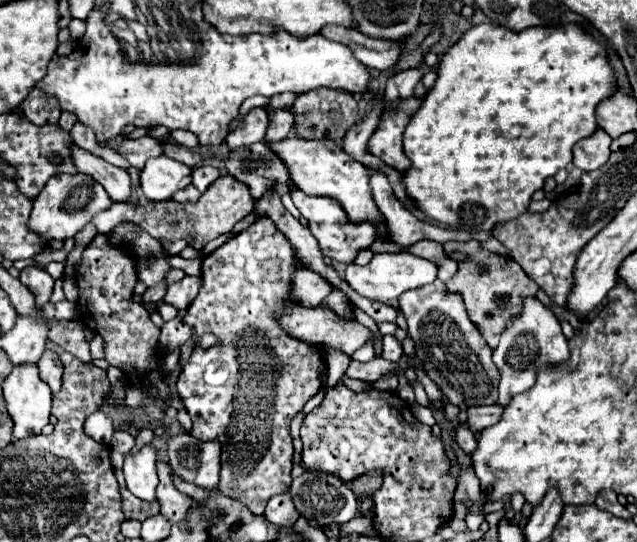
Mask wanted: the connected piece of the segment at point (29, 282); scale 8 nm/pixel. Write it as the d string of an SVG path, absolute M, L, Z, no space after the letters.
M26 266L24 270L20 270L20 282L34 294L38 306L44 306L50 302L54 278L44 268Z

